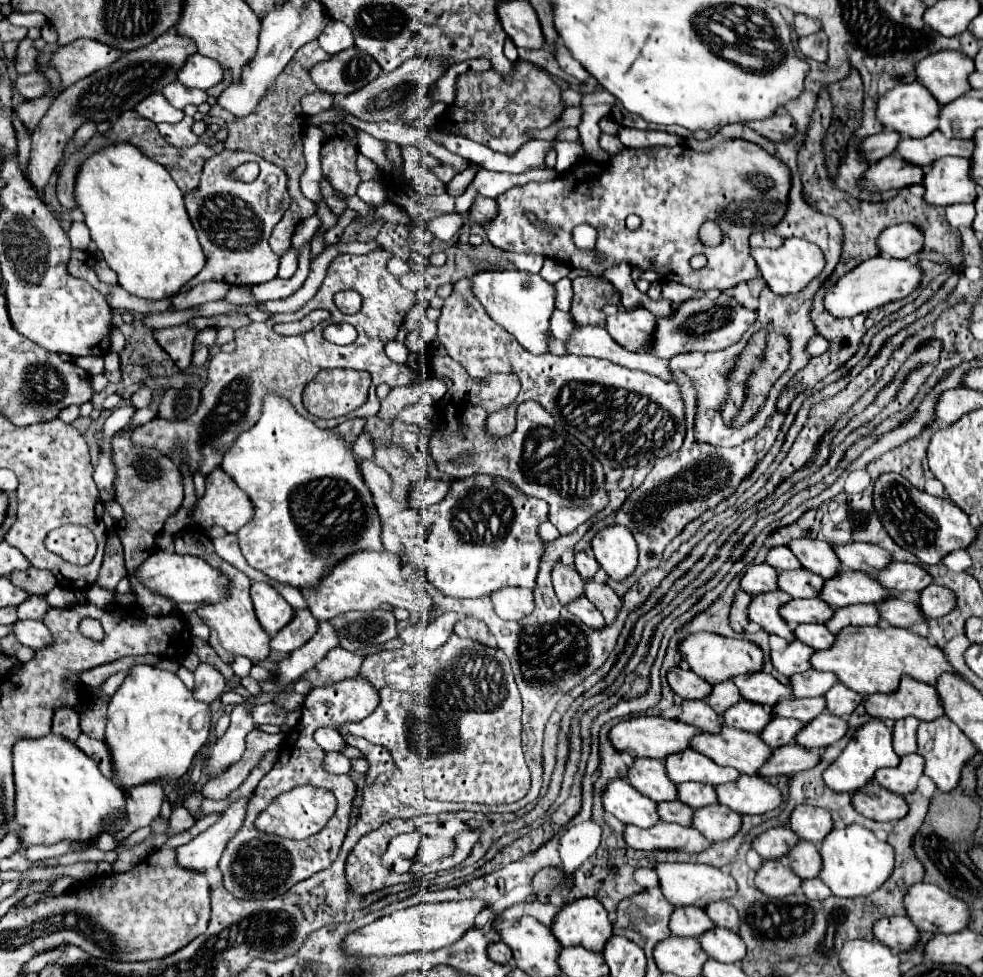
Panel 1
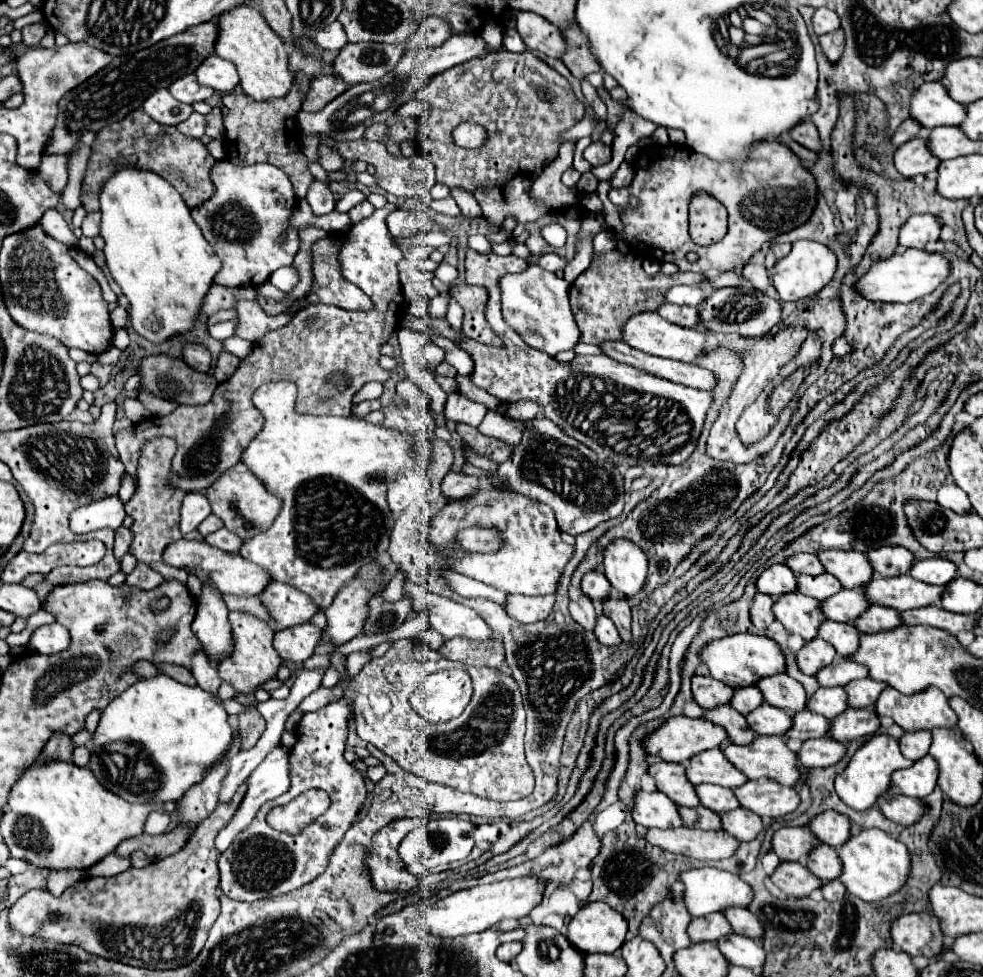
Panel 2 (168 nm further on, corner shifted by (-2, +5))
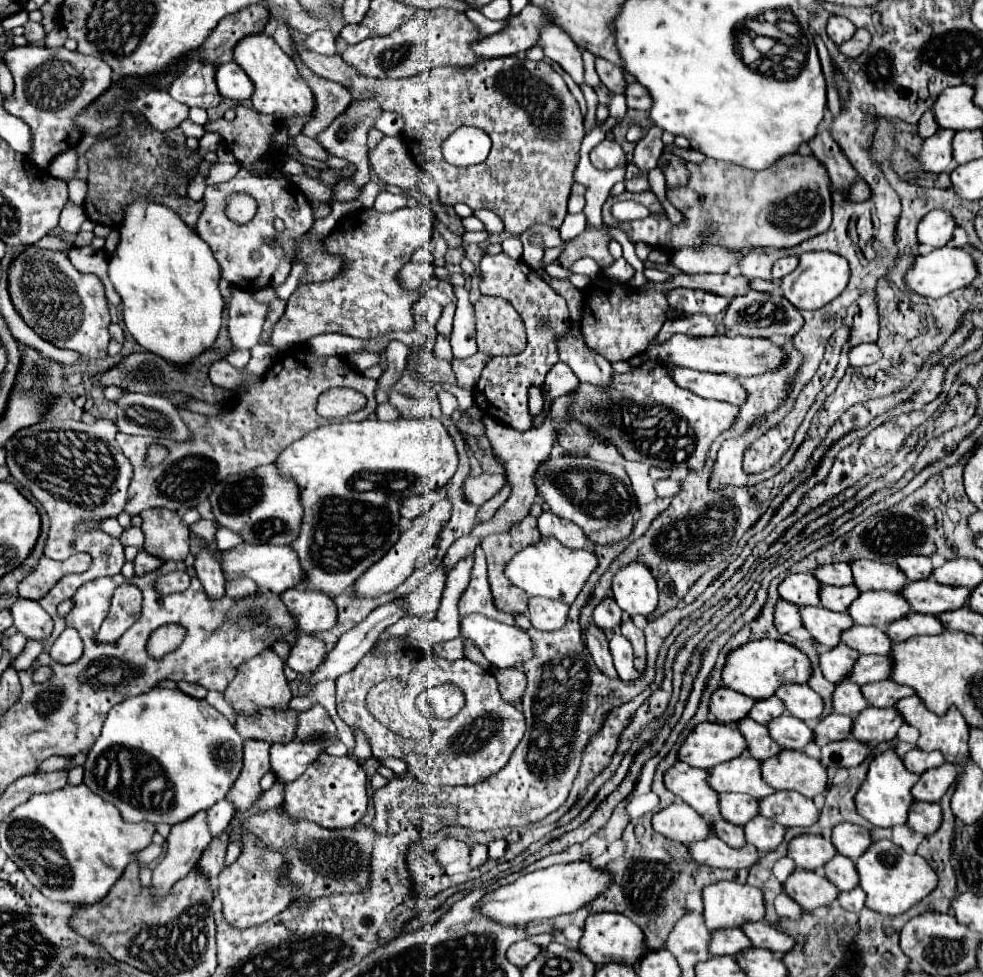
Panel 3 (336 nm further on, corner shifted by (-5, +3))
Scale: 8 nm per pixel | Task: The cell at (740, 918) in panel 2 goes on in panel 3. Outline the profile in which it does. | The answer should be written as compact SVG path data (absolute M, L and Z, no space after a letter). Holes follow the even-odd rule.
M764 921L744 923L742 931L752 941L754 947L768 949L768 951L774 951L778 955L784 955L784 953L788 953L794 947L794 941L786 933L780 933L778 929L774 929L772 925L768 925Z

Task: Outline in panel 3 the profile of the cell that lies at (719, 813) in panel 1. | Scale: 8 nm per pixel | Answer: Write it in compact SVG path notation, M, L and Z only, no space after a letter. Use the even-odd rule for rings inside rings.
M756 815L756 819L752 819L752 823L744 825L742 829L746 833L746 841L752 843L762 853L774 851L780 845L784 831L786 831L782 825L774 823L772 819L766 819L762 815Z

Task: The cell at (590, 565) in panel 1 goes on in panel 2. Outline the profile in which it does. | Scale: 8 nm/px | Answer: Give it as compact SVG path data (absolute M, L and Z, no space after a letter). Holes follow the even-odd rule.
M589 571L589 573L583 577L581 589L583 589L583 593L585 593L591 601L605 601L605 599L609 599L609 595L611 595L611 585L609 585L607 577L605 577L601 571Z

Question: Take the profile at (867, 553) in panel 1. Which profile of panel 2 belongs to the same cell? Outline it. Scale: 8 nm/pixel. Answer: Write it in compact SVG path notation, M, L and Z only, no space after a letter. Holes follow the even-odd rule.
M879 547L879 549L871 549L867 553L873 569L875 569L875 577L897 577L897 575L905 575L909 573L909 569L915 563L913 553L909 553L909 549L905 547Z

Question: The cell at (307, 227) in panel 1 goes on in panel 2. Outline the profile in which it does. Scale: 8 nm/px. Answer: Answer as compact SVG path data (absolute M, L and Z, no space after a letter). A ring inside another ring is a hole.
M313 179L311 187L309 187L309 195L305 199L309 201L309 205L311 205L311 209L313 209L315 215L325 215L325 213L329 213L329 211L335 209L333 195L331 195L327 183L323 183L323 181Z

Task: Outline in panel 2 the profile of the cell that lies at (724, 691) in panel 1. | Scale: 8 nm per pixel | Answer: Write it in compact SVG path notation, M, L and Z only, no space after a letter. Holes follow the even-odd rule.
M749 687L749 689L735 689L733 701L729 705L737 709L741 715L749 715L757 707L761 707L761 703L763 703L763 693L757 687Z

